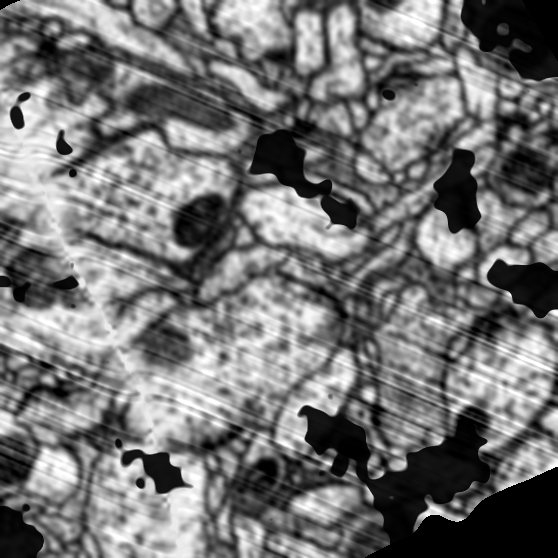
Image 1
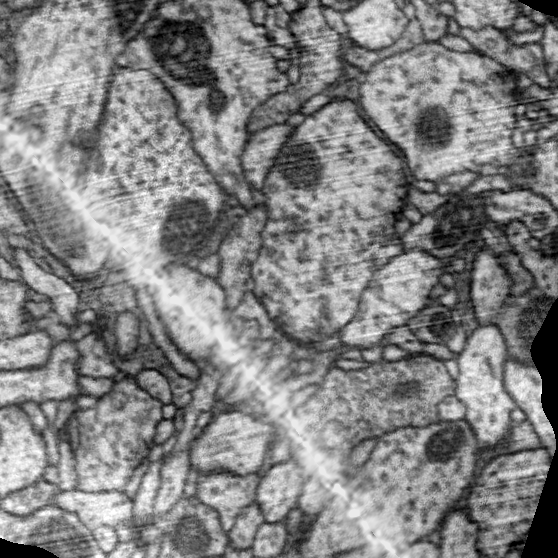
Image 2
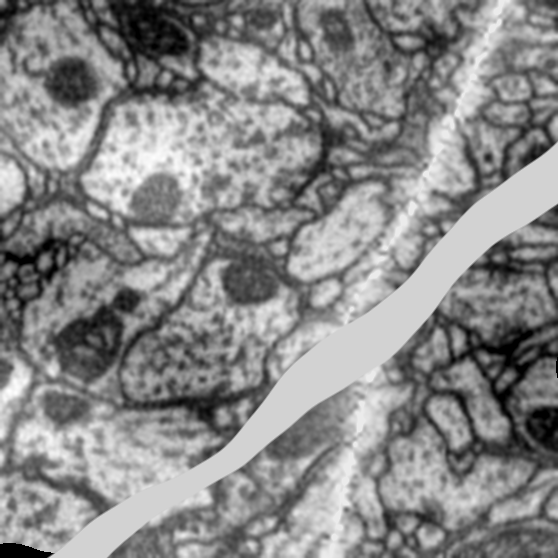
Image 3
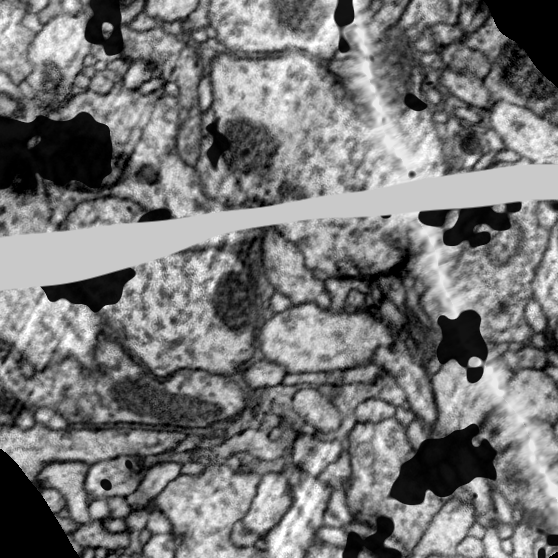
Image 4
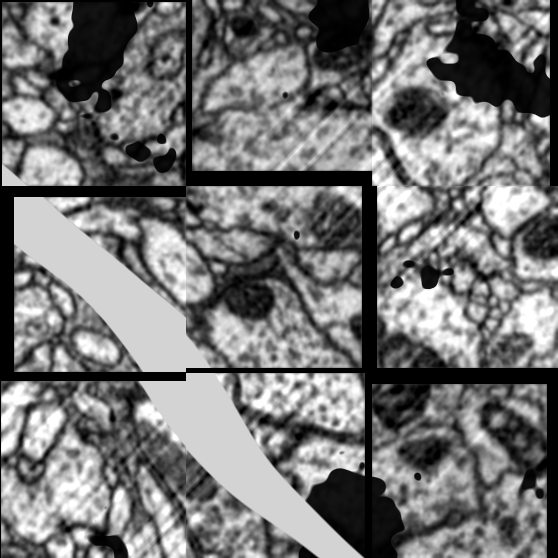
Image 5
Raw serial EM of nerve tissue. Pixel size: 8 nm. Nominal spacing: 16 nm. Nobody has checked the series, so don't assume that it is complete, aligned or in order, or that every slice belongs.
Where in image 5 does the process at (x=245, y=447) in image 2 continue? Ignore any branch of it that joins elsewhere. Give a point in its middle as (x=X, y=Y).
(x=49, y=174)

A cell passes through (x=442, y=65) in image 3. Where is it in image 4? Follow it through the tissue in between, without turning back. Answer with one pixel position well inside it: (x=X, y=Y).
(x=527, y=356)

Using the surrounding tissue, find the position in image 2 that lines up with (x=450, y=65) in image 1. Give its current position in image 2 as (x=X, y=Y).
(x=69, y=485)

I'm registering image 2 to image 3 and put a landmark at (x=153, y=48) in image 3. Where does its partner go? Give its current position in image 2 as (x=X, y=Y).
(x=444, y=214)

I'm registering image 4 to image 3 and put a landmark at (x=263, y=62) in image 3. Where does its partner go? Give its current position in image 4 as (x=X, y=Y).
(x=432, y=168)

